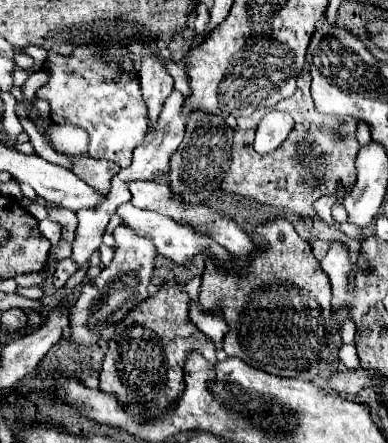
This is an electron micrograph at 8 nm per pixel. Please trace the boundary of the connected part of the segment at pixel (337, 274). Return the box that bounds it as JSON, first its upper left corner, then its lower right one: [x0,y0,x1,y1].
[322,246,350,308]

